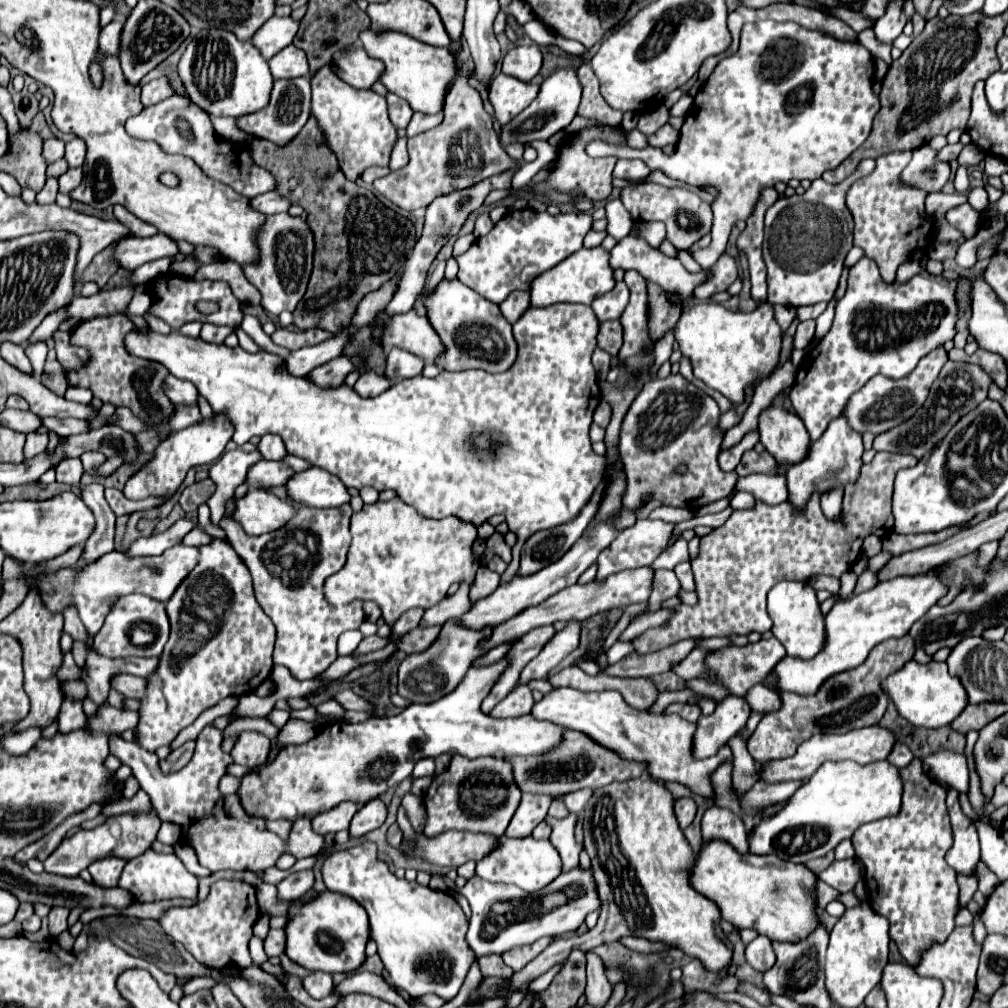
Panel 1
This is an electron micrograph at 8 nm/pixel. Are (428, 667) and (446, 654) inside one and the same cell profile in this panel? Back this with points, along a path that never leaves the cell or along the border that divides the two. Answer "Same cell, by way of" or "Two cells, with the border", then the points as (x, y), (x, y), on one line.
Same cell, by way of (437, 661)

